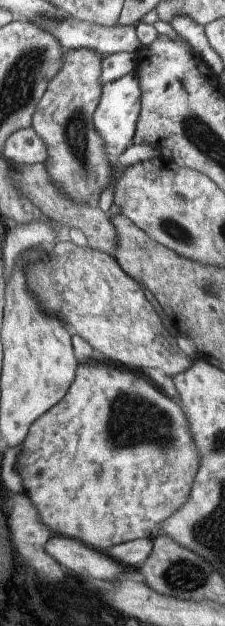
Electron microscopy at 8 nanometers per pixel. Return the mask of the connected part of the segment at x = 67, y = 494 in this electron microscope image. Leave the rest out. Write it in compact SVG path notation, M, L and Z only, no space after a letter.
M77 363L75 369L75 378L69 386L69 390L65 392L63 398L53 406L48 408L47 412L43 412L41 416L35 419L27 430L24 440L21 443L21 454L17 460L17 474L21 478L20 482L26 496L31 504L35 506L41 522L55 534L63 534L69 538L75 538L79 542L83 542L85 546L91 546L93 550L106 553L108 549L117 544L121 544L133 539L148 538L153 540L160 534L159 527L163 520L167 520L173 512L179 510L185 502L187 496L191 492L191 485L197 470L200 470L201 456L193 444L185 414L181 412L180 405L175 404L169 398L165 398L163 394L159 394L155 390L155 386L151 386L143 376L137 376L134 371L123 372L121 368L113 368L107 364L86 364Z

